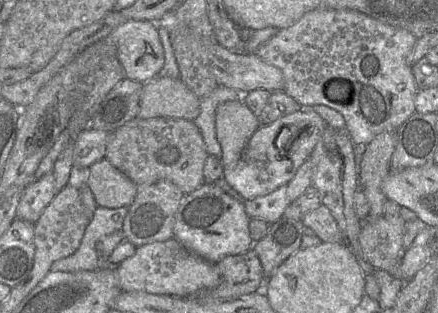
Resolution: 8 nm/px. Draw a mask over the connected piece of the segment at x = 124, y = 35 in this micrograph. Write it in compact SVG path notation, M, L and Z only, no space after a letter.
M127 21L108 37L116 46L116 56L126 78L145 83L159 75L164 65L164 49L155 22Z

